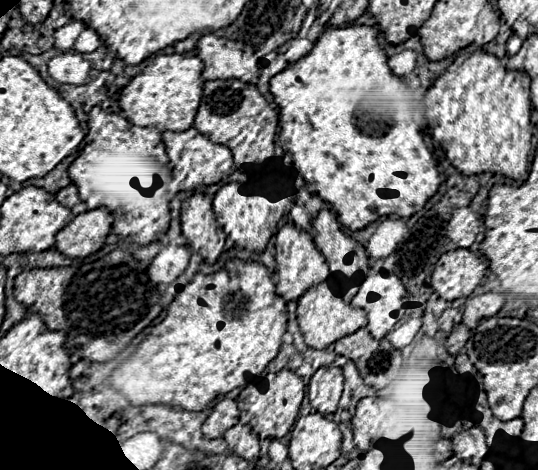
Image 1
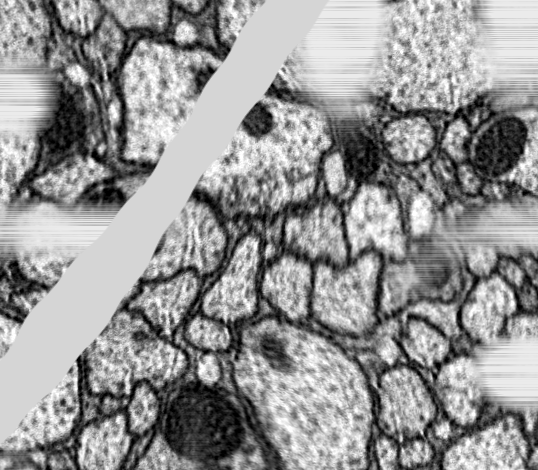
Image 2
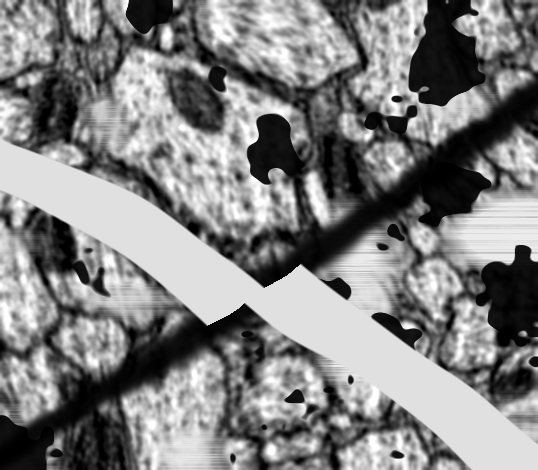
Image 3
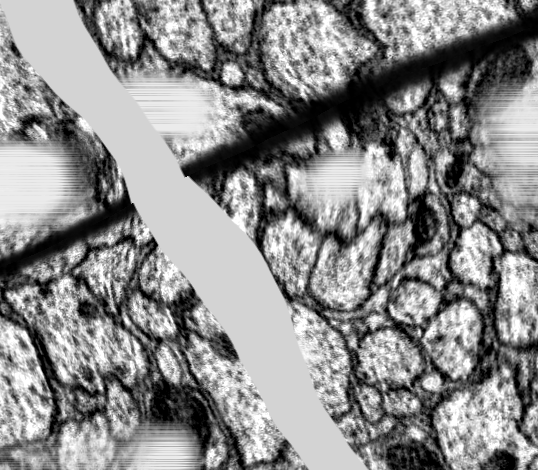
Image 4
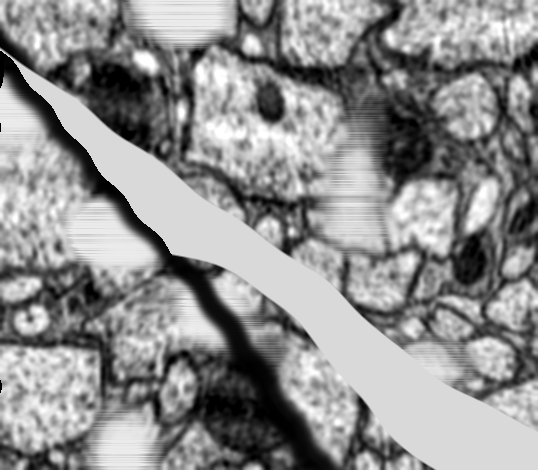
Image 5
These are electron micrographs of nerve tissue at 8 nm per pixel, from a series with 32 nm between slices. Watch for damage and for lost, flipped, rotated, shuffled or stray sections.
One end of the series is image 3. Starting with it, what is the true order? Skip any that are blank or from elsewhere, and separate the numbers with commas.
3, 1, 4, 2, 5

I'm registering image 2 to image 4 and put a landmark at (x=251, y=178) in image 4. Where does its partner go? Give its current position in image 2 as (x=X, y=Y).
(x=257, y=240)

